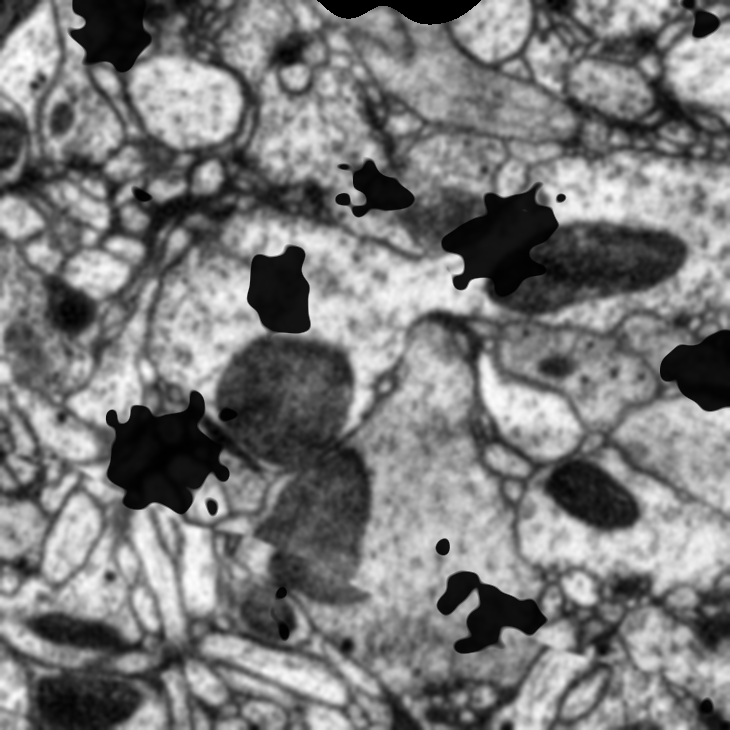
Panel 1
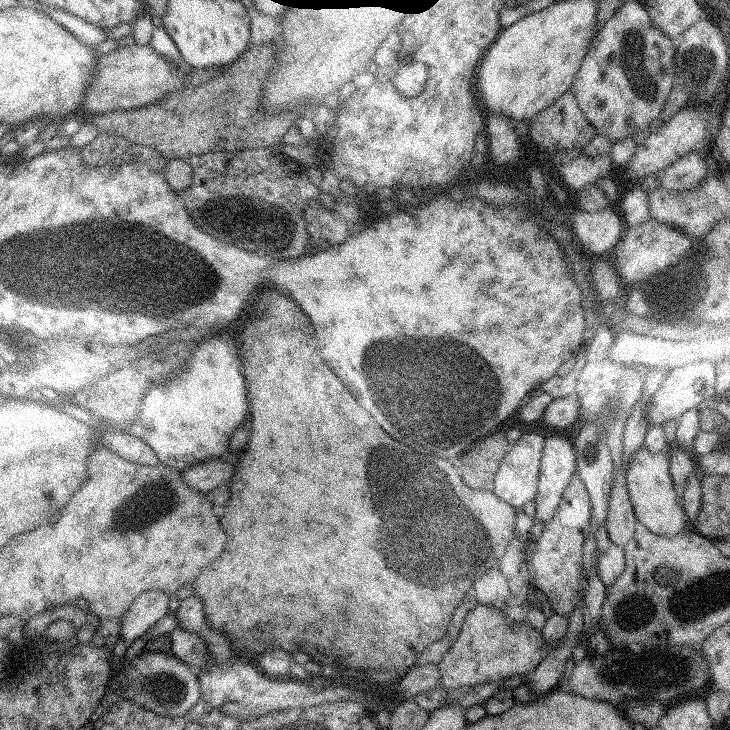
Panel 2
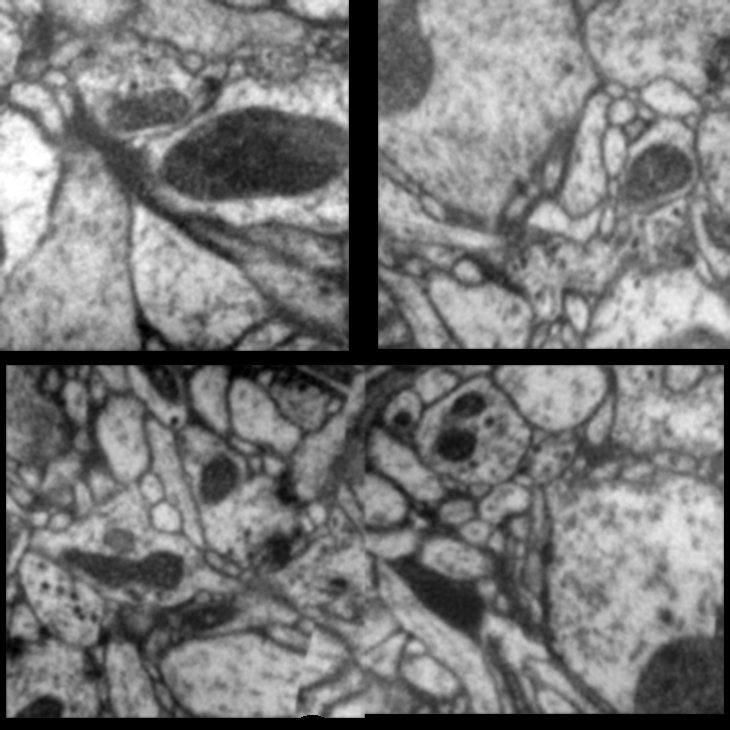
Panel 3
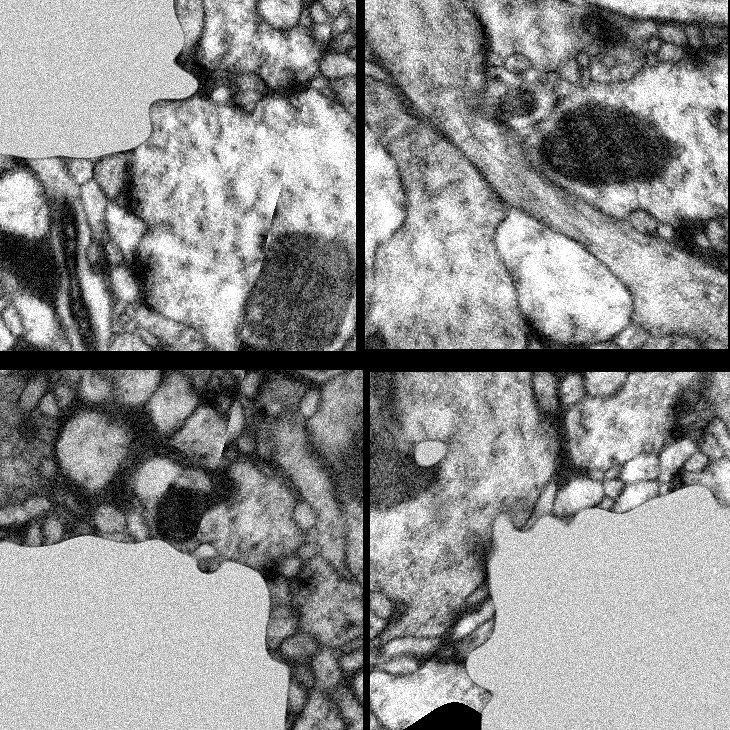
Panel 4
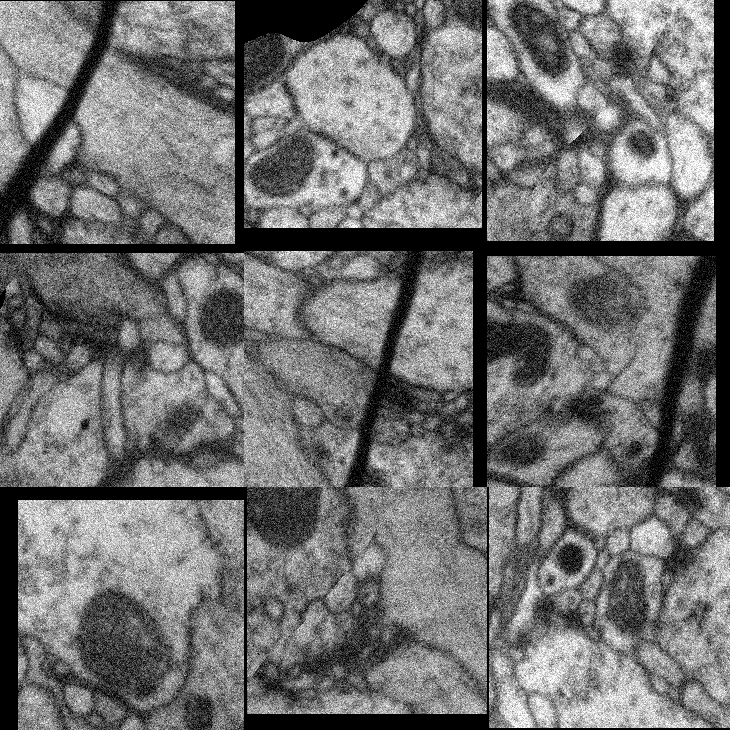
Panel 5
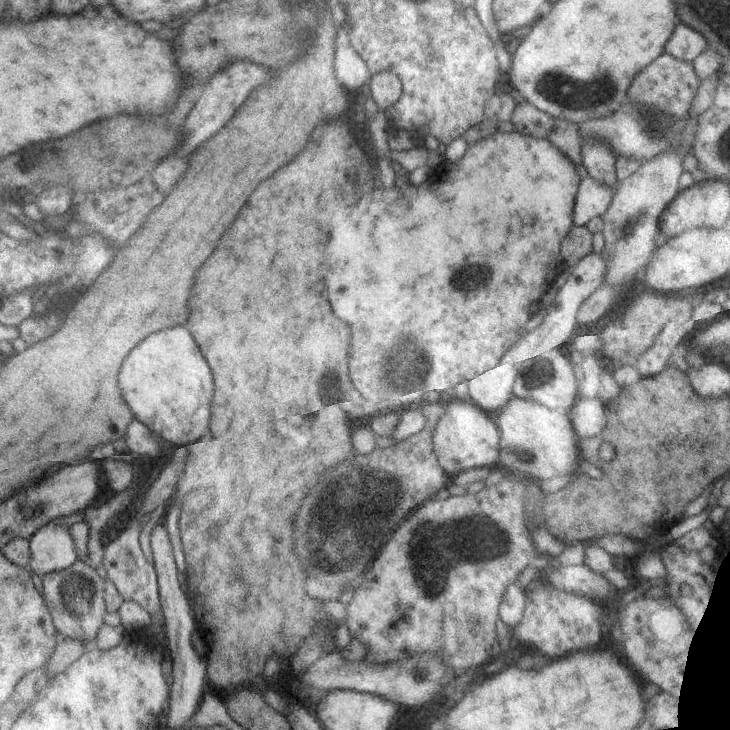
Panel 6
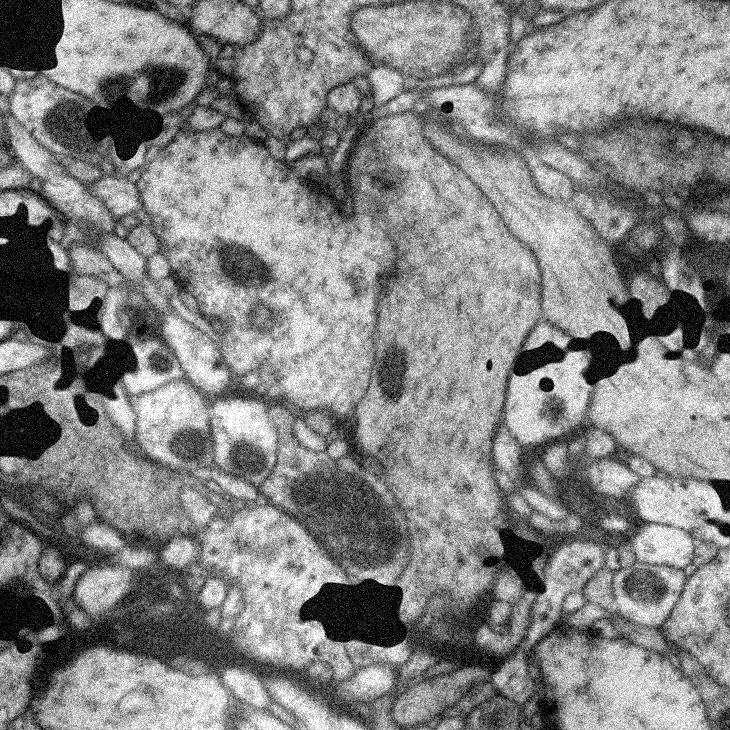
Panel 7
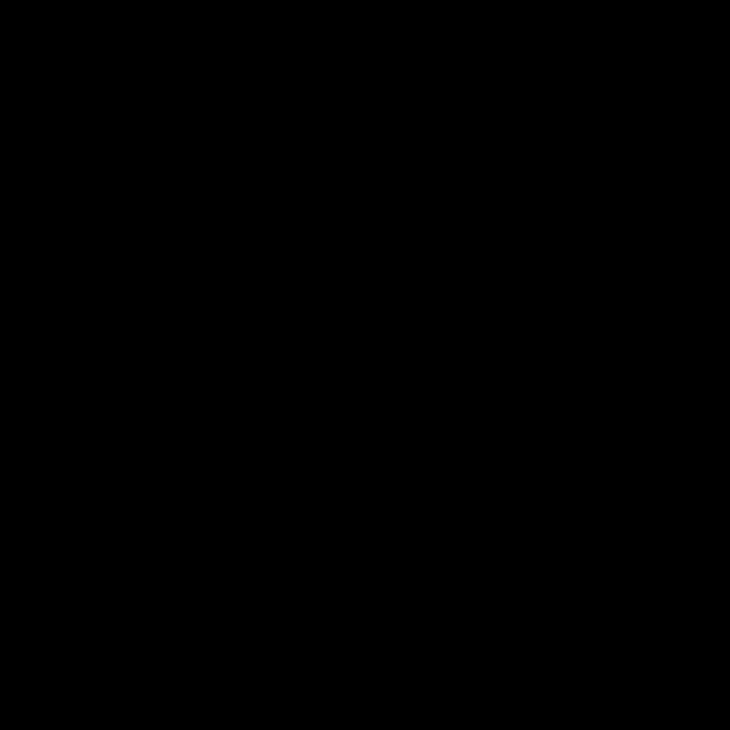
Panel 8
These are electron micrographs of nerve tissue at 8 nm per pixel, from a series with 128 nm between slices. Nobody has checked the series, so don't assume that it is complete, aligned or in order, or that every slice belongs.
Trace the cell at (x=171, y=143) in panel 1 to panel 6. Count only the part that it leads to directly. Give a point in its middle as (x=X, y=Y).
(x=575, y=66)

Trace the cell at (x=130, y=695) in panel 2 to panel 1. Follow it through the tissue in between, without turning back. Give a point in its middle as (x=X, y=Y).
(x=581, y=700)

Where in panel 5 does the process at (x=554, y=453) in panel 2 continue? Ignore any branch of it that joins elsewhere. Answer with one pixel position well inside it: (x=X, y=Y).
(x=693, y=161)

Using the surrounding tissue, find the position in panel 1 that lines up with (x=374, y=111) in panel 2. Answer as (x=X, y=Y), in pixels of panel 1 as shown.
(x=333, y=103)

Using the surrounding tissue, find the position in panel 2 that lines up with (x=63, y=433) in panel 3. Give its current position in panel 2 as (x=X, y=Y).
(x=695, y=459)

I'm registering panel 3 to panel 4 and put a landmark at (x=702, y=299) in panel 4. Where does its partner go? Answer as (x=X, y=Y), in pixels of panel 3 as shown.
(x=337, y=308)

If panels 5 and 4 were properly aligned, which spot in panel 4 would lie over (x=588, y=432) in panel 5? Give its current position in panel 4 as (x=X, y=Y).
(x=313, y=608)

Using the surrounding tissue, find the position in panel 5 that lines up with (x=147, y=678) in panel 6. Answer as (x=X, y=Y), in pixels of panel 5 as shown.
(x=551, y=662)

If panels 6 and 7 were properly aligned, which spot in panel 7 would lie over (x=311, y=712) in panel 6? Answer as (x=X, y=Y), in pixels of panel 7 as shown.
(x=378, y=692)

